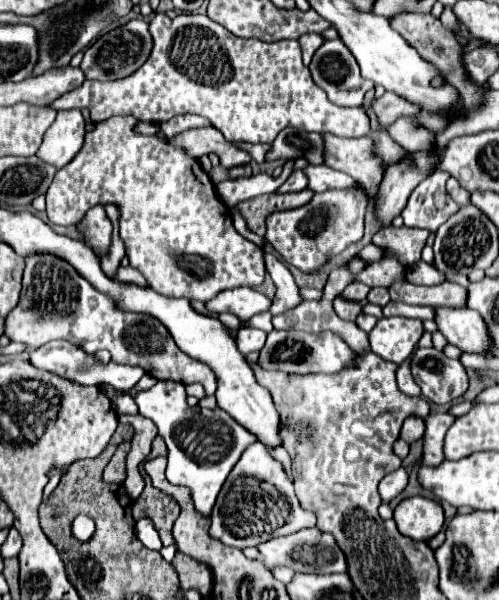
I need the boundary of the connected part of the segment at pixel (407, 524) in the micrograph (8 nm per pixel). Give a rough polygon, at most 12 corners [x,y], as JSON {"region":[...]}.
{"region":[[413,496],[395,508],[403,536],[429,540],[443,528],[439,502]]}

